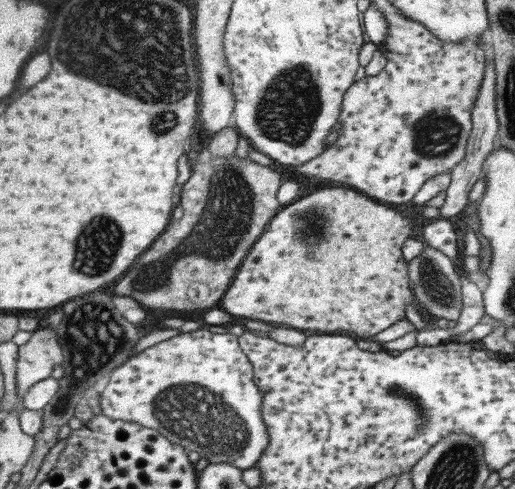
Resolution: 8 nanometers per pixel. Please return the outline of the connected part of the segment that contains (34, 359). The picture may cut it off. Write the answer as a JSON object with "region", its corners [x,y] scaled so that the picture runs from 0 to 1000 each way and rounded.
{"region":[[[78,673],[62,679],[62,687],[52,703],[35,712],[35,738],[31,779],[35,793],[35,808],[47,822],[49,804],[72,781],[87,777],[101,769],[105,753],[122,740],[122,720],[115,712],[113,687],[109,681],[93,679],[93,673]]]}

